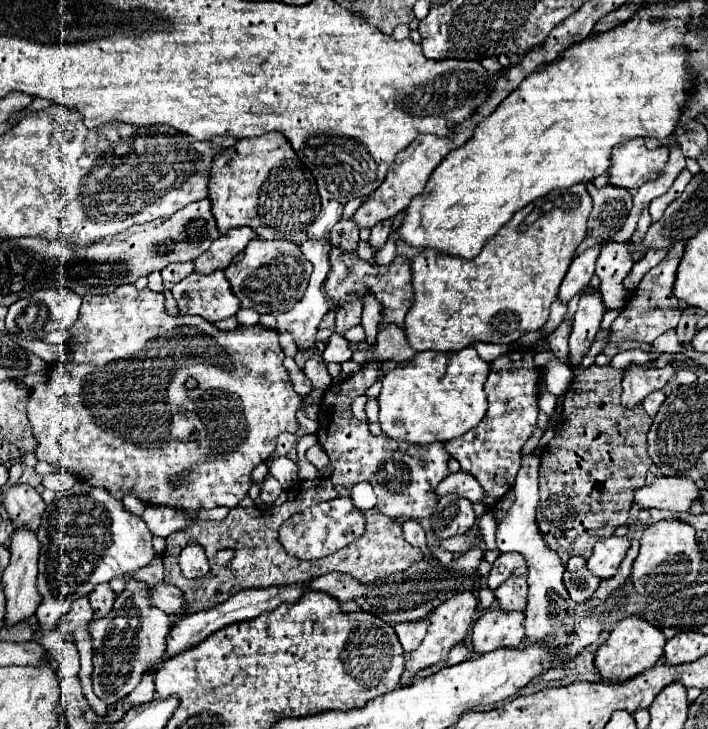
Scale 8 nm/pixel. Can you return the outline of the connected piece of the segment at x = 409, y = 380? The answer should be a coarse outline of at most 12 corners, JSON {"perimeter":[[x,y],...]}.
{"perimeter":[[474,347],[422,351],[382,379],[382,433],[450,441],[488,409]]}

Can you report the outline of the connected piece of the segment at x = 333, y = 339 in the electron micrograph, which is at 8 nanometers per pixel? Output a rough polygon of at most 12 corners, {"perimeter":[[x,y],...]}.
{"perimeter":[[332,333],[322,357],[344,363],[352,357],[350,343]]}

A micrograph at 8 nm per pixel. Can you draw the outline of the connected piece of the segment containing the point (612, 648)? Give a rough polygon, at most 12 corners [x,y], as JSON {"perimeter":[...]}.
{"perimeter":[[640,615],[614,625],[594,663],[626,681],[654,667],[666,637]]}

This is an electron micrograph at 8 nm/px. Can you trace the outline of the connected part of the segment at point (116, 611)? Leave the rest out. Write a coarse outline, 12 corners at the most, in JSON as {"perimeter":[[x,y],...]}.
{"perimeter":[[128,577],[90,625],[94,693],[112,705],[164,653],[168,615]]}

